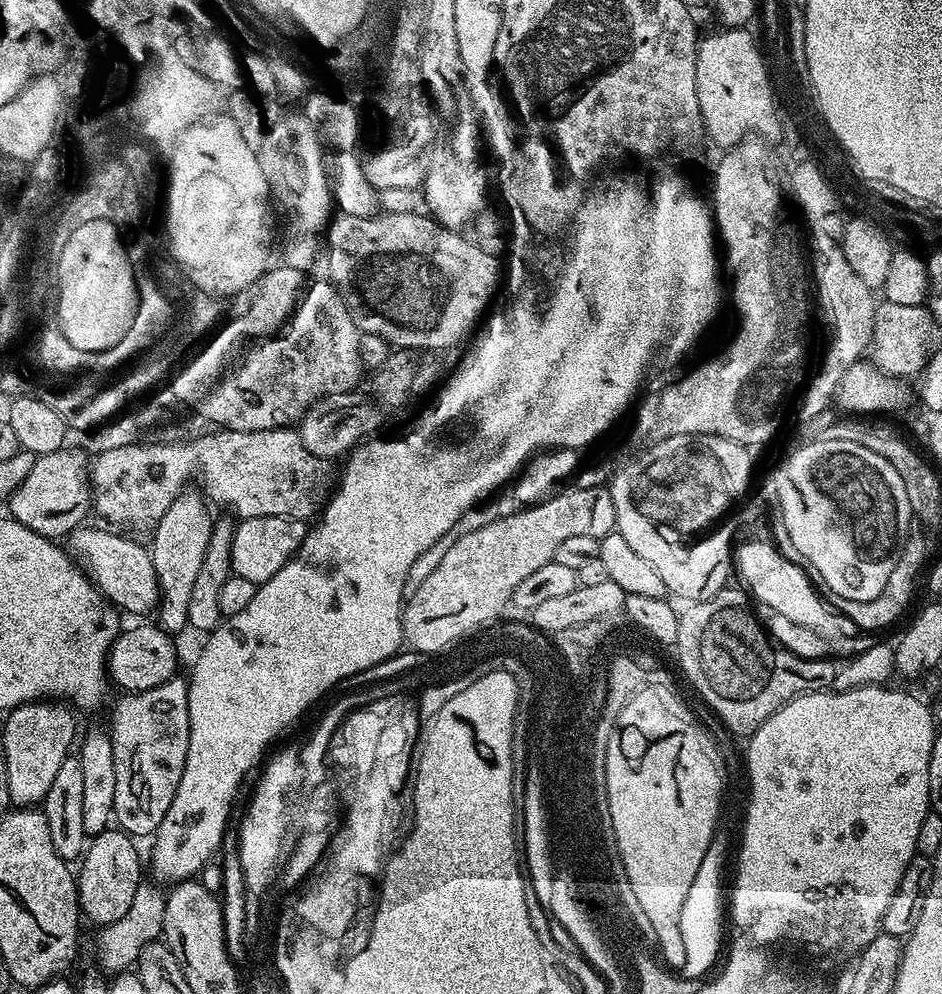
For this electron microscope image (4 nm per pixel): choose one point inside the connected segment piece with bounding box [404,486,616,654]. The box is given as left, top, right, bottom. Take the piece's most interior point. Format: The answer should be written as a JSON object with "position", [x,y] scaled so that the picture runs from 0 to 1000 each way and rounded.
{"position":[500,590]}

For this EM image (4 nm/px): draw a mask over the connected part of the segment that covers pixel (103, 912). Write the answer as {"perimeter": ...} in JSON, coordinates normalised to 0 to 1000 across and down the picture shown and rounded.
{"perimeter":[[[116,835],[97,842],[87,858],[83,872],[83,900],[85,915],[90,927],[103,932],[121,929],[138,914],[151,880],[145,846],[131,835]]]}

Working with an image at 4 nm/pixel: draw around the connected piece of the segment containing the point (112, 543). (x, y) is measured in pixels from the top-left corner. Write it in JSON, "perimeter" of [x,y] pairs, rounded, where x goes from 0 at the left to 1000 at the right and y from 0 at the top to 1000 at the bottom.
{"perimeter":[[[85,529],[77,532],[70,543],[70,549],[73,558],[89,572],[97,580],[99,588],[106,594],[115,604],[117,604],[128,615],[142,618],[144,622],[155,622],[159,617],[161,619],[169,613],[170,608],[170,590],[168,588],[167,574],[163,573],[163,565],[160,554],[138,542],[131,536],[111,531],[93,531],[94,529]]]}

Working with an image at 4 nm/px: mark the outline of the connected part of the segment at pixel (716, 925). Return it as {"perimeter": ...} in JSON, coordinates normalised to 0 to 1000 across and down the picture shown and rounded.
{"perimeter":[[[768,839],[756,842],[756,850],[737,879],[737,891],[728,899],[728,911],[724,911],[724,945],[728,947],[728,968],[724,978],[730,984],[746,983],[746,978],[757,977],[756,969],[764,958],[764,876],[769,873],[769,860],[773,857],[773,845]]]}

